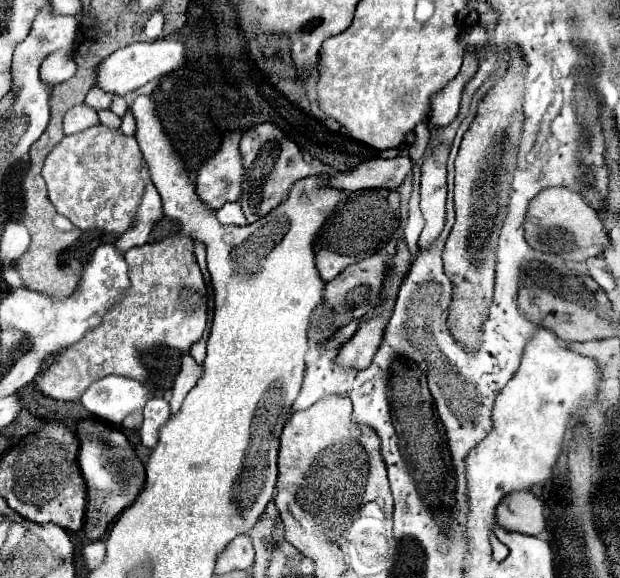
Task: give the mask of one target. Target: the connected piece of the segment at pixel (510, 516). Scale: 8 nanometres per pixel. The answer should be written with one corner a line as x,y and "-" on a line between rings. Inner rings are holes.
532,492
508,494
496,510
496,522
506,530
530,536
540,536
548,530
544,502

